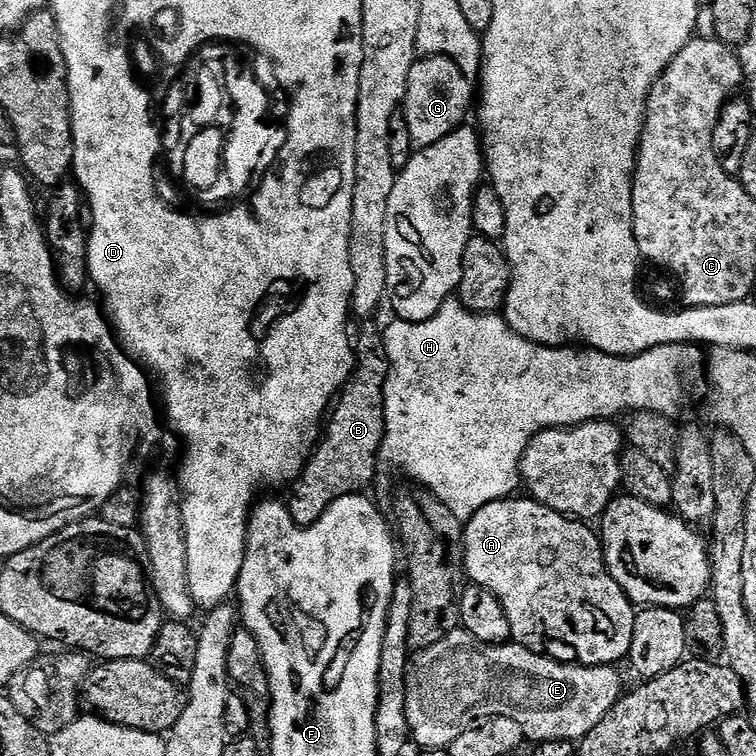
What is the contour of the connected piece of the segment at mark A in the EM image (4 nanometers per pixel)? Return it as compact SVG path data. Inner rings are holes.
M509 498L507 500L498 500L490 502L488 505L484 506L473 517L470 517L468 521L464 524L464 575L467 577L471 583L482 586L486 590L490 590L490 594L494 594L494 598L498 598L498 602L502 602L502 610L506 610L506 618L510 618L510 630L512 631L512 640L515 643L521 644L523 648L528 648L530 651L537 654L547 654L552 657L553 660L561 660L563 664L586 664L588 666L598 666L599 664L607 664L609 666L619 665L619 660L622 661L629 655L631 650L631 642L634 637L634 626L635 618L637 616L637 609L634 607L631 600L629 600L628 595L622 590L622 586L618 586L616 579L610 574L608 569L608 564L604 561L604 546L601 537L589 526L585 521L575 519L571 516L563 516L558 510L550 510L545 504L539 504L538 501L531 498L523 498L524 500L516 500L517 498Z

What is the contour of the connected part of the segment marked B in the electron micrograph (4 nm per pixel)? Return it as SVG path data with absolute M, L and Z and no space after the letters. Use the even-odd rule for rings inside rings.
M368 328L355 341L356 366L344 383L326 427L300 477L291 485L292 497L287 497L288 513L301 528L319 524L335 506L336 500L352 496L372 484L376 468L381 467L380 448L386 430L386 380L388 358L384 337Z

